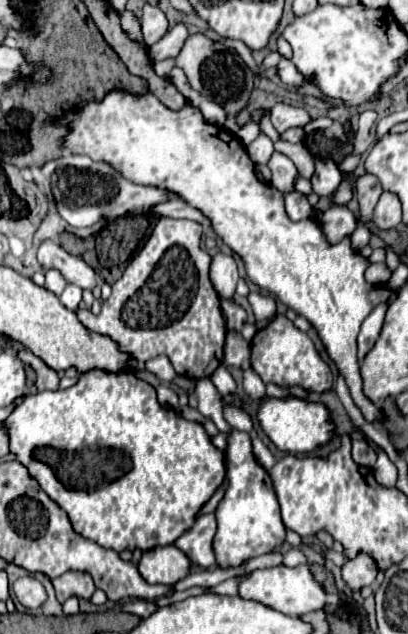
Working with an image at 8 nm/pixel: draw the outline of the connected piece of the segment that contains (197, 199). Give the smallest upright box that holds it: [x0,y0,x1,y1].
[57,89,391,421]

